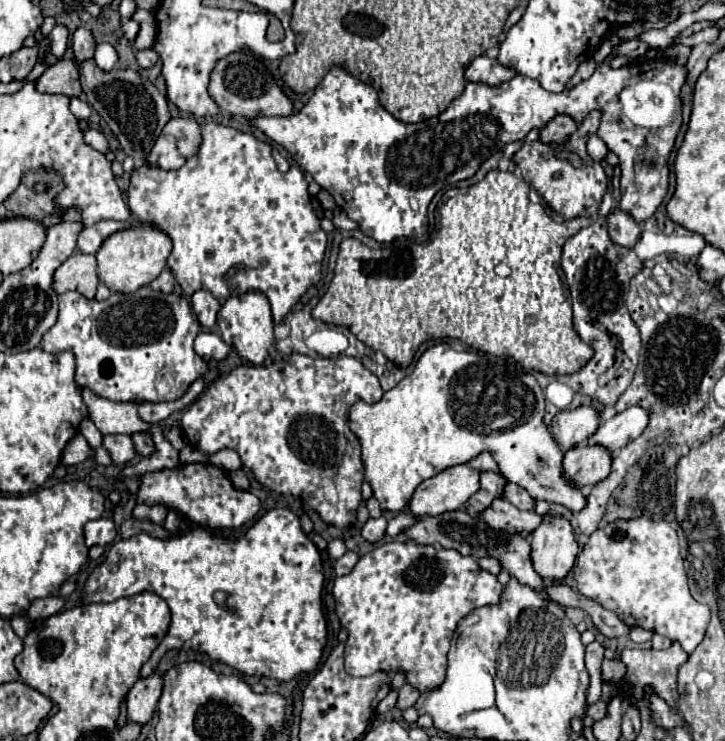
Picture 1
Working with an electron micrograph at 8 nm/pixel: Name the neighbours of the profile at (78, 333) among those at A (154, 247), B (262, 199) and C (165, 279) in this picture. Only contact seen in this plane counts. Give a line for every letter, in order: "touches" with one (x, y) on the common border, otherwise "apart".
A: touches (130, 293)
B: touches (184, 295)
C: touches (161, 291)

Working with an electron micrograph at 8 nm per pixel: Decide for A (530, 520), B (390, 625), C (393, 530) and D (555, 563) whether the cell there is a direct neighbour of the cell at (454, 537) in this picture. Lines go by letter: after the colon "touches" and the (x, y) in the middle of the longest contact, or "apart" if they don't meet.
A: touches (502, 530)
B: touches (443, 547)
C: touches (411, 526)
D: touches (533, 564)

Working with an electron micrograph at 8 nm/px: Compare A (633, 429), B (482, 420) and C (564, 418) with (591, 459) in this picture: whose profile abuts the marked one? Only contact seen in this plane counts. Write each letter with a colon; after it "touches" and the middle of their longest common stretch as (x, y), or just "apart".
A: touches (602, 446)
B: touches (564, 477)
C: touches (574, 446)

